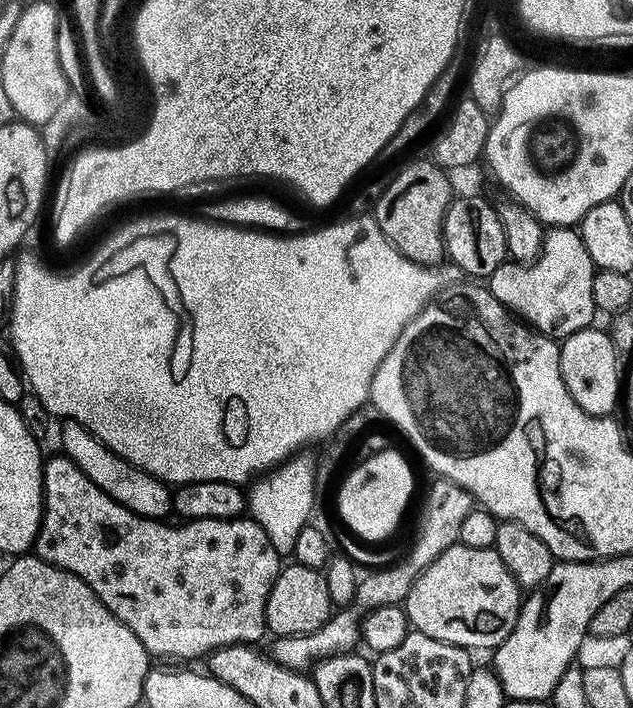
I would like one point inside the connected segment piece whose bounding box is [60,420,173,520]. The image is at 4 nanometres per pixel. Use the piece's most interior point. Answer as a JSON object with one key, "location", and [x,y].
{"location":[144,495]}

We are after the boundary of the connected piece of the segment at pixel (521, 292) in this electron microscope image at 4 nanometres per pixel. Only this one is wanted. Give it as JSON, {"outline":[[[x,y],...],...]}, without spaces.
{"outline":[[[556,226],[545,233],[540,255],[531,264],[521,267],[516,280],[517,288],[510,292],[501,293],[501,303],[511,311],[520,314],[524,311],[523,319],[537,331],[545,334],[560,330],[563,335],[576,332],[578,329],[589,327],[595,320],[596,303],[593,292],[593,280],[596,267],[592,263],[589,251],[582,242],[579,233],[568,226]]]}

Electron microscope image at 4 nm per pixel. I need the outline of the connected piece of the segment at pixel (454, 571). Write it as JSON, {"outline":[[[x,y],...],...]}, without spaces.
{"outline":[[[459,542],[454,543],[417,576],[402,605],[404,615],[415,631],[430,638],[438,638],[469,650],[494,650],[514,630],[516,617],[520,614],[522,595],[512,572],[513,569],[502,562],[495,547],[471,548]]]}

